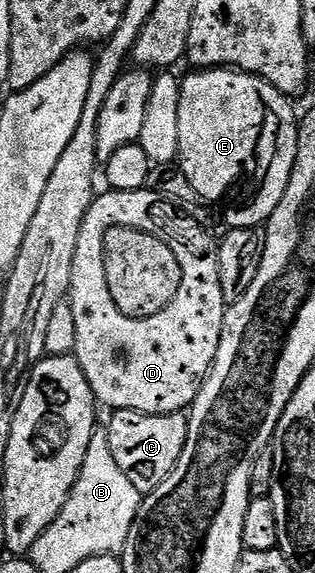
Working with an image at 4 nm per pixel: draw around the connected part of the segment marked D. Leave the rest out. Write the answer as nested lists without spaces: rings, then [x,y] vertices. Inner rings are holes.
[[[113,190],[102,196],[94,197],[91,208],[87,212],[87,216],[83,220],[83,228],[79,232],[79,240],[75,248],[75,260],[73,261],[73,275],[69,281],[69,293],[67,295],[68,301],[71,303],[77,315],[77,327],[75,328],[75,348],[73,354],[77,359],[79,368],[83,368],[83,376],[87,376],[87,384],[91,384],[91,392],[93,397],[97,399],[102,407],[109,406],[110,411],[115,410],[130,410],[131,412],[139,412],[140,414],[180,414],[188,411],[192,407],[193,401],[199,396],[201,386],[205,383],[205,377],[209,375],[209,370],[213,367],[215,356],[219,352],[219,340],[223,332],[223,324],[225,323],[225,311],[227,303],[223,296],[223,288],[219,280],[219,260],[217,259],[217,251],[219,249],[218,243],[213,242],[213,238],[196,222],[193,218],[188,218],[174,203],[170,202],[168,198],[160,198],[155,192],[146,190]],[[113,222],[129,223],[133,227],[142,230],[145,233],[154,234],[159,240],[163,240],[175,252],[176,258],[182,264],[183,268],[183,286],[179,288],[178,294],[171,300],[169,310],[159,315],[151,315],[146,319],[131,322],[129,318],[124,317],[118,313],[118,309],[113,306],[113,302],[108,299],[108,286],[106,279],[106,259],[109,249],[106,247],[108,239],[105,238],[105,230],[112,227]]]

